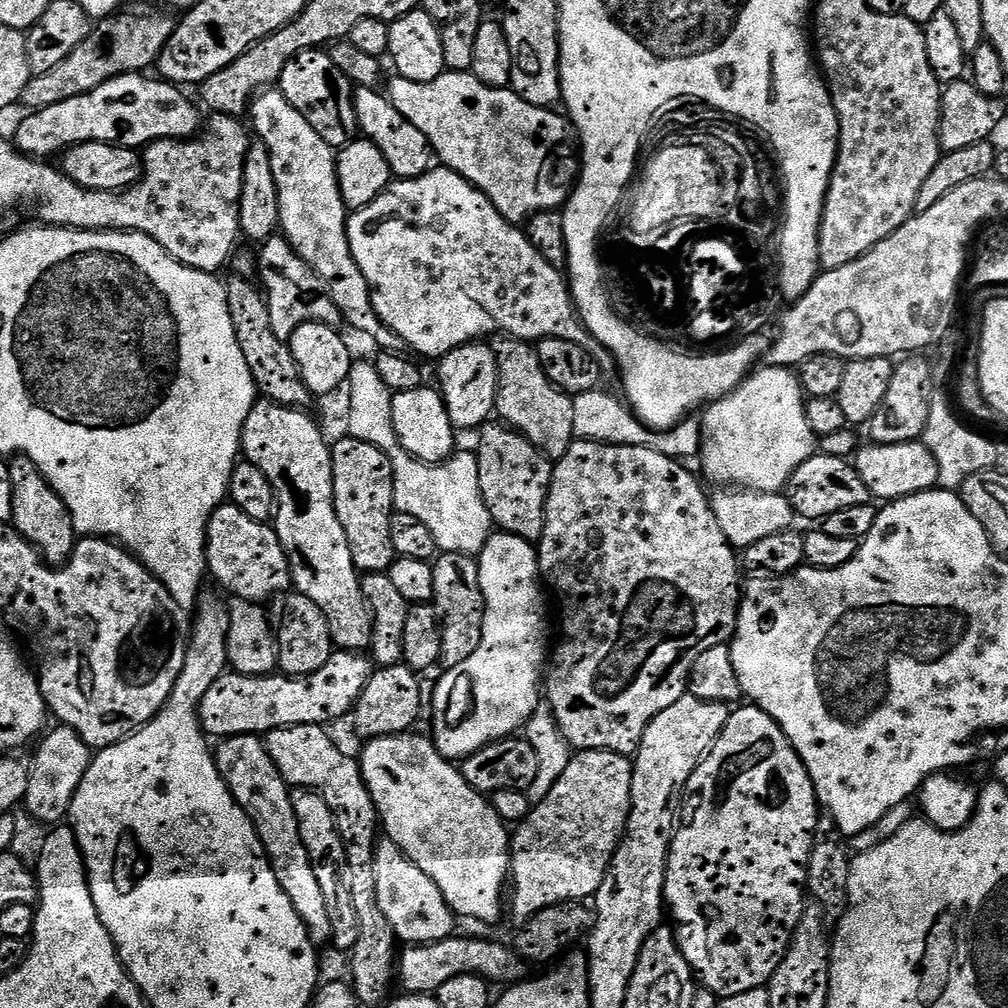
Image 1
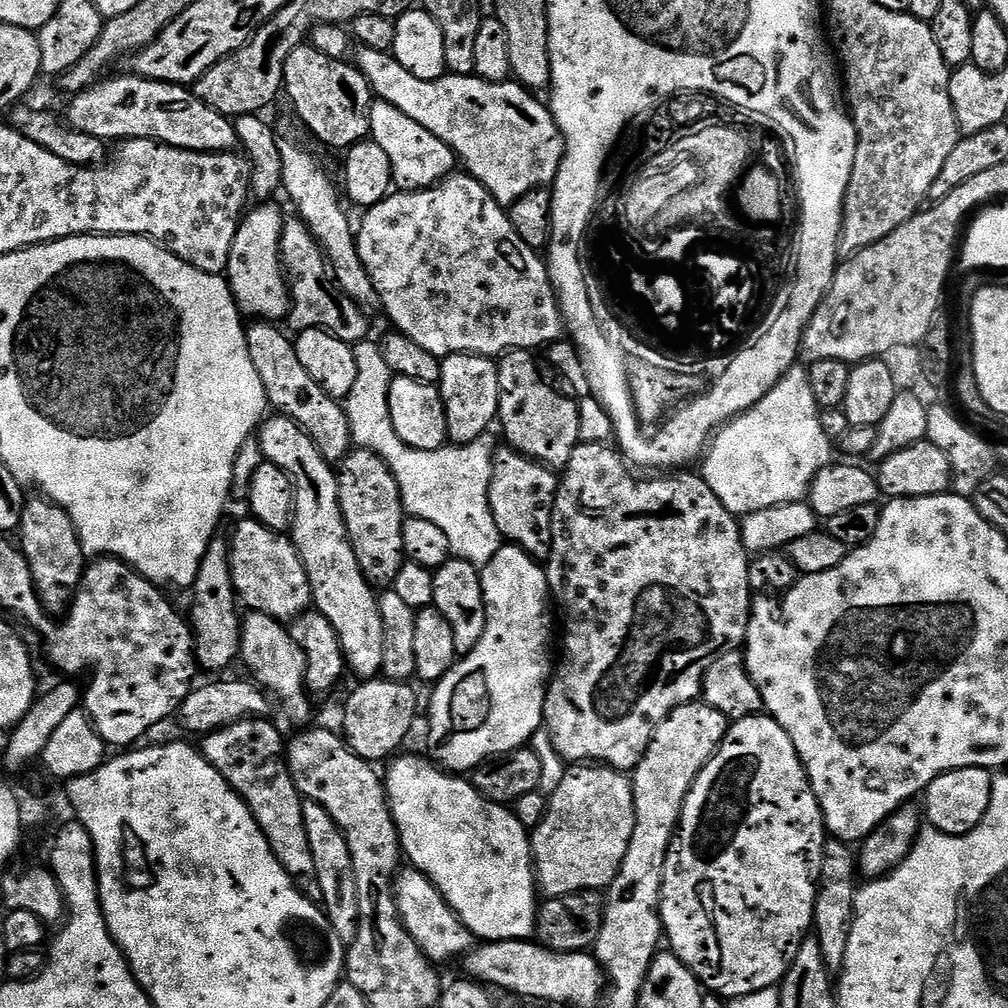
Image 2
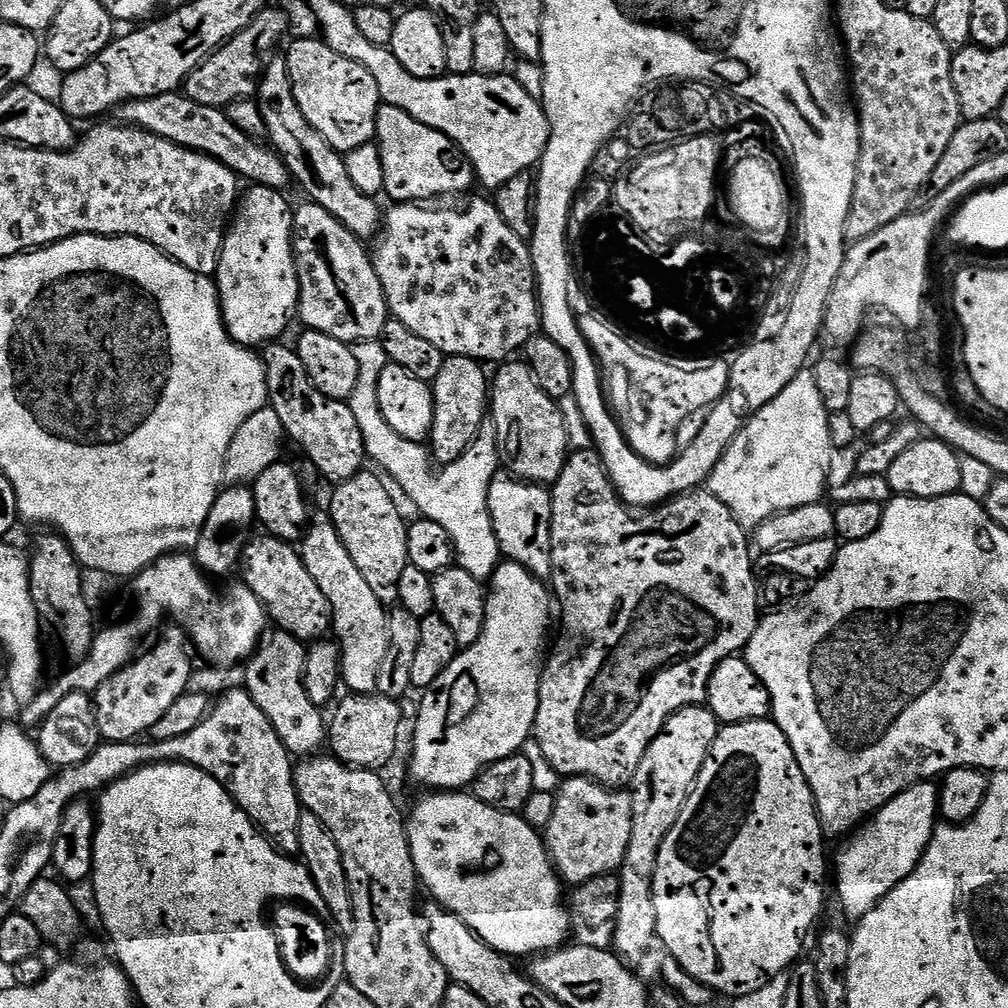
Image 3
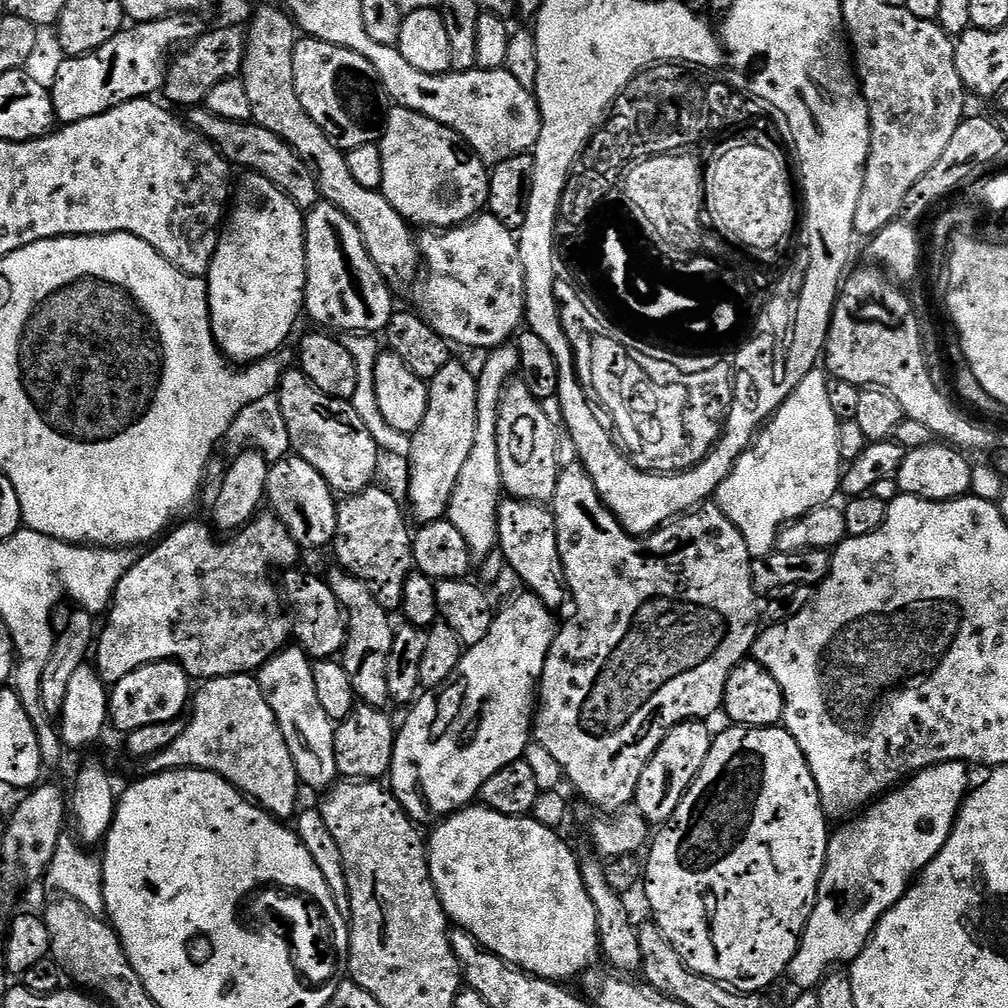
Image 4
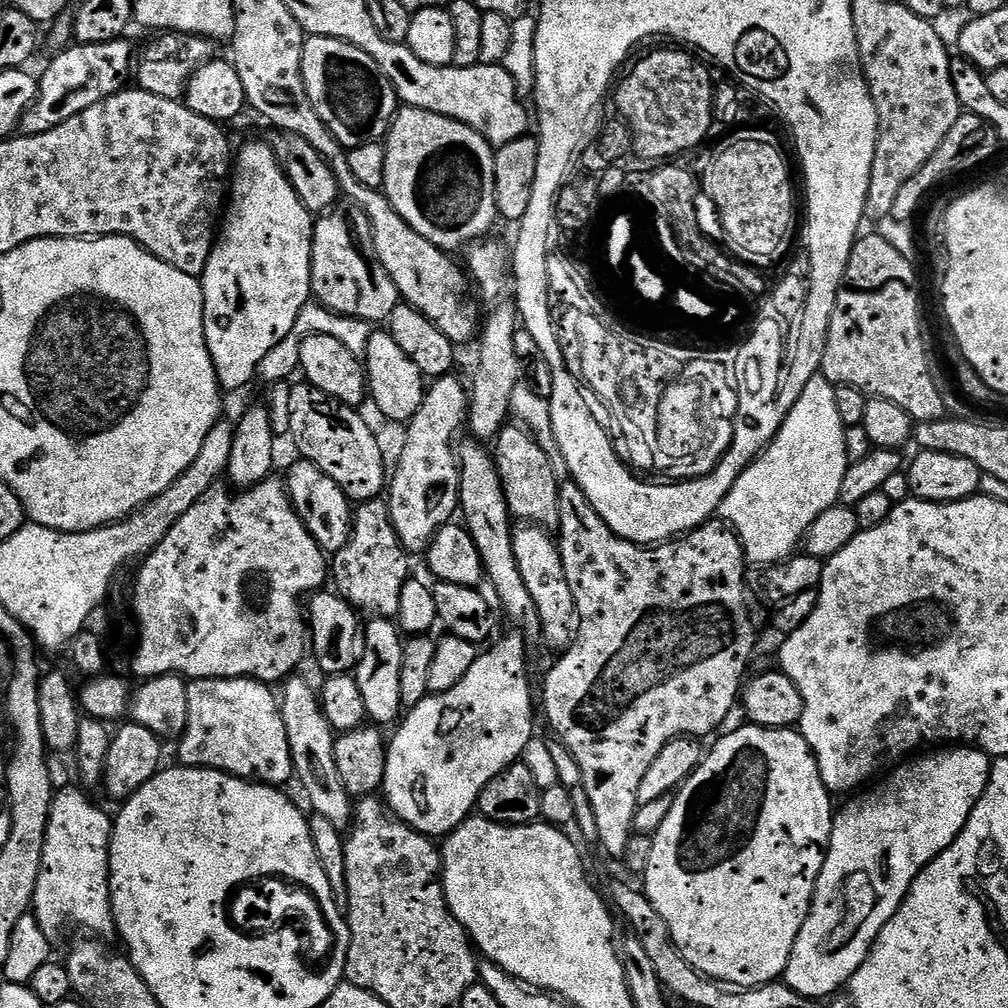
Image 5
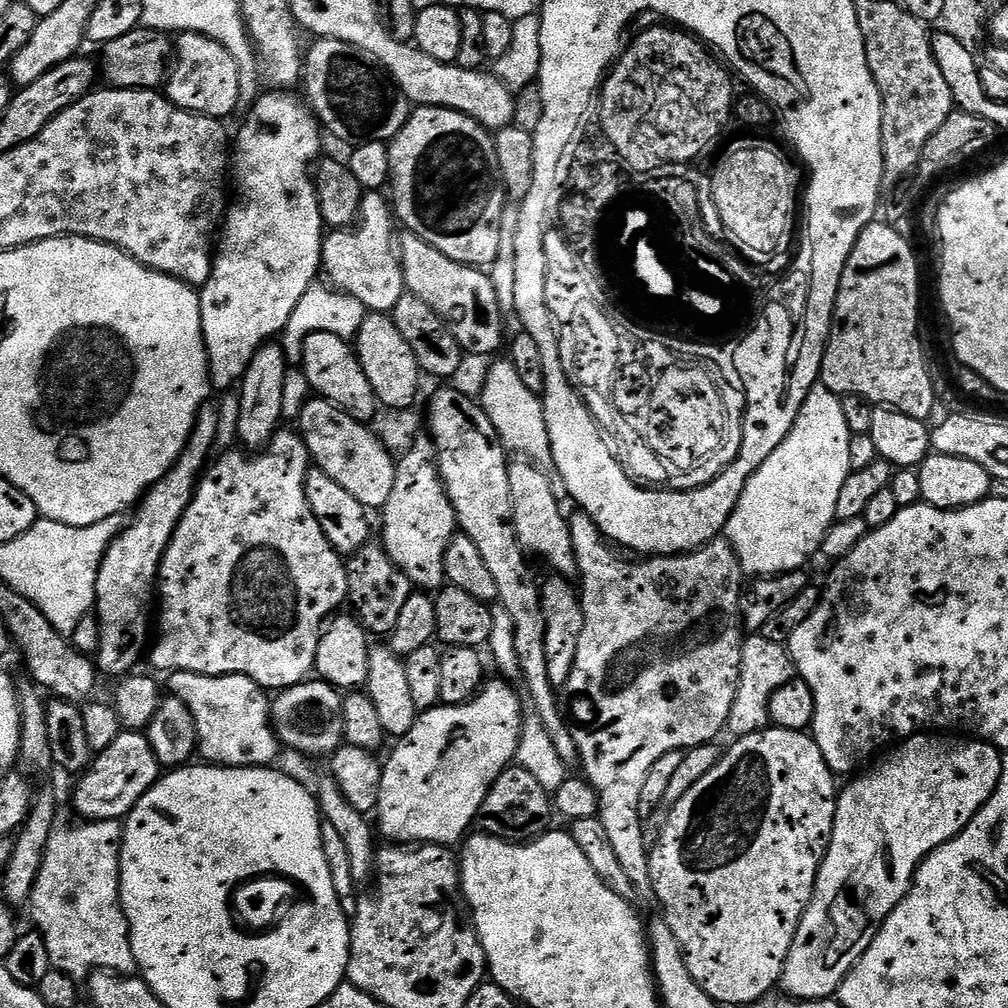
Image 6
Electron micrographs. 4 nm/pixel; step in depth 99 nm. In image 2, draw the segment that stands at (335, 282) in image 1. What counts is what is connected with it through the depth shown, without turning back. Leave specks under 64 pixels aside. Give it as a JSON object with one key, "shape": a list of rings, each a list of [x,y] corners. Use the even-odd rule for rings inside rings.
{"shape":[[[286,138],[280,140],[280,153],[282,154],[282,174],[280,175],[280,179],[282,181],[282,188],[283,191],[286,193],[288,191],[288,196],[290,199],[293,200],[294,203],[296,203],[296,208],[298,211],[299,219],[304,221],[304,225],[308,227],[310,230],[310,234],[316,241],[320,243],[320,249],[324,252],[324,258],[328,261],[328,267],[332,273],[332,279],[335,280],[336,285],[340,287],[343,292],[345,292],[350,299],[353,300],[363,310],[363,312],[367,312],[369,314],[375,314],[375,312],[379,313],[381,311],[380,307],[380,299],[378,298],[378,290],[374,290],[374,282],[370,282],[370,274],[366,270],[366,266],[362,262],[362,258],[358,254],[358,246],[356,245],[356,232],[354,231],[354,224],[351,224],[350,221],[348,221],[348,216],[346,213],[344,213],[344,208],[342,205],[340,205],[340,196],[341,193],[338,191],[336,193],[336,188],[334,185],[332,185],[332,180],[330,177],[328,177],[328,172],[326,169],[323,168],[322,165],[319,164],[318,161],[316,161],[316,156],[312,152],[307,152],[306,149],[303,148],[302,145],[299,144],[296,140],[286,140]]]}

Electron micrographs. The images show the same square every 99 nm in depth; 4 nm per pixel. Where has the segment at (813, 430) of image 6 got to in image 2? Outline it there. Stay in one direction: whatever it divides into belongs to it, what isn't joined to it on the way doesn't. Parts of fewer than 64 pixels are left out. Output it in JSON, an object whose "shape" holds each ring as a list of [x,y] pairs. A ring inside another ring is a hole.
{"shape":[[[793,366],[753,408],[746,408],[739,416],[732,417],[715,433],[703,457],[702,475],[710,490],[718,494],[718,502],[722,502],[722,506],[726,506],[733,516],[743,518],[770,506],[803,501],[812,479],[834,460],[834,444],[822,430],[821,411],[810,390],[807,367]]]}

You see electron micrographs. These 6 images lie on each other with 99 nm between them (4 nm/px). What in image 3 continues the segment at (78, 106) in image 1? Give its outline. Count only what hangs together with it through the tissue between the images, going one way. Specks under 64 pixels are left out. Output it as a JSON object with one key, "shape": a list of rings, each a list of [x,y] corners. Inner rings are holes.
{"shape":[[[174,91],[145,100],[130,100],[119,109],[118,115],[125,124],[145,128],[184,148],[193,148],[196,152],[204,152],[207,156],[221,160],[237,177],[244,179],[245,176],[252,180],[248,182],[253,185],[283,189],[284,183],[289,183],[290,173],[279,152],[263,139],[238,130],[238,126],[230,122],[225,109],[202,106],[202,102],[194,102],[179,91]]]}

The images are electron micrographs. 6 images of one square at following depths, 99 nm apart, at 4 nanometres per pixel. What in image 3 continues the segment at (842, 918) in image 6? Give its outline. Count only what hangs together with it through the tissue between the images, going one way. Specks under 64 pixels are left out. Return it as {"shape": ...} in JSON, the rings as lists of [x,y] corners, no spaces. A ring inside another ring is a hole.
{"shape":[[[921,782],[883,804],[847,841],[849,844],[841,850],[836,864],[836,892],[846,915],[864,916],[916,869],[936,833],[940,815],[939,787]]]}

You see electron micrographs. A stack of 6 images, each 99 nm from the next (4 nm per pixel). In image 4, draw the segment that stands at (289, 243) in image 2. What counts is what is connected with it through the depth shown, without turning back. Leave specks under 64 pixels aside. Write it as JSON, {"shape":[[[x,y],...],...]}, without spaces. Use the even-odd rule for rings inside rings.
{"shape":[[[327,202],[316,204],[304,221],[304,249],[306,286],[303,311],[316,323],[313,325],[340,334],[383,333],[394,311],[393,289],[389,281],[382,278],[378,266],[374,266],[358,226],[350,222],[338,206]]]}

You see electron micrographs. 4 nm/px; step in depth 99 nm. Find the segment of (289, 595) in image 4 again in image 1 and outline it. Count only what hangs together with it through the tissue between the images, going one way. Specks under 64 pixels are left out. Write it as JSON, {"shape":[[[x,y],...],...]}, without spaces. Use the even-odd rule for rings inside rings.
{"shape":[[[225,502],[216,509],[208,524],[208,572],[233,597],[263,605],[293,587],[292,563],[288,561],[288,548],[278,538],[271,523],[252,520],[245,512],[231,502]]]}

